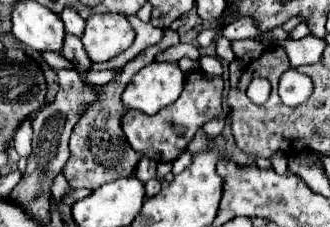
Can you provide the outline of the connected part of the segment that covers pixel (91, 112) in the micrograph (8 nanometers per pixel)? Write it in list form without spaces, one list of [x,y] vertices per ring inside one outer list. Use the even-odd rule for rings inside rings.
[[[170,28],[164,29],[164,36],[153,48],[147,48],[145,52],[141,52],[137,58],[133,58],[131,62],[127,62],[123,66],[123,74],[119,74],[119,80],[111,82],[109,86],[99,86],[95,88],[97,92],[97,102],[89,106],[89,110],[85,112],[85,116],[81,116],[81,120],[75,124],[73,128],[73,136],[69,142],[71,148],[71,158],[65,164],[65,178],[69,182],[71,188],[89,188],[95,190],[99,186],[103,186],[105,182],[113,182],[117,178],[127,178],[133,176],[139,160],[143,158],[141,152],[135,152],[121,128],[121,116],[125,116],[127,108],[121,104],[121,92],[125,90],[125,84],[133,78],[133,74],[141,68],[147,66],[157,52],[177,45],[180,42],[177,31]]]

